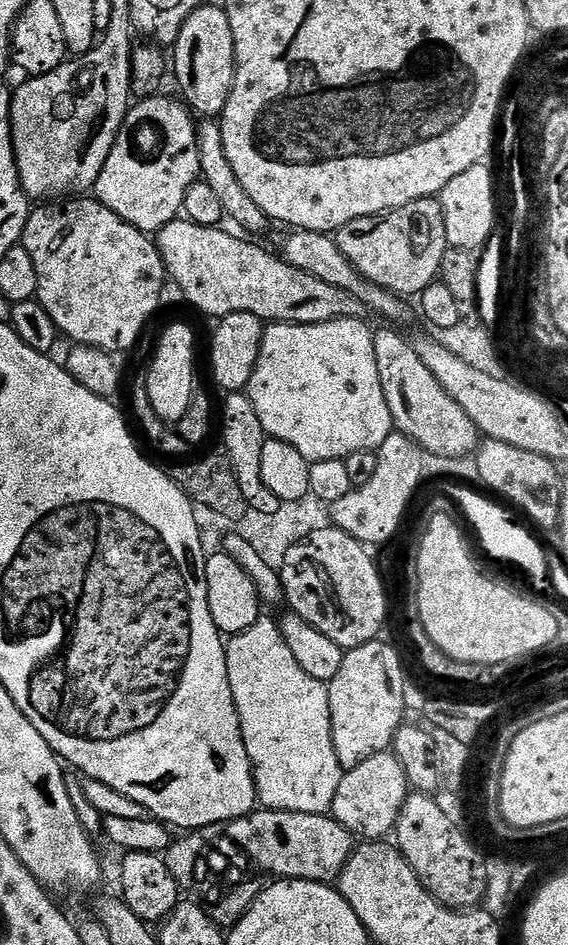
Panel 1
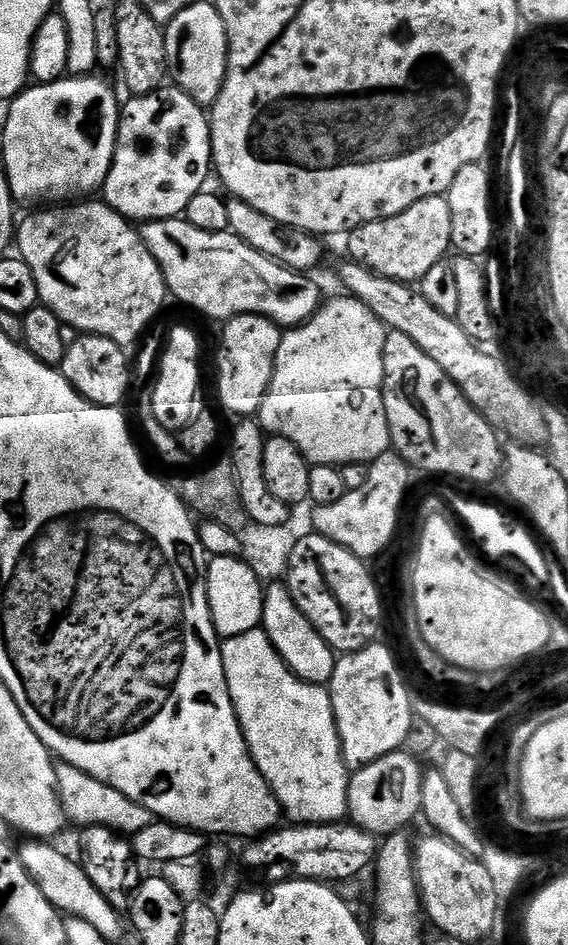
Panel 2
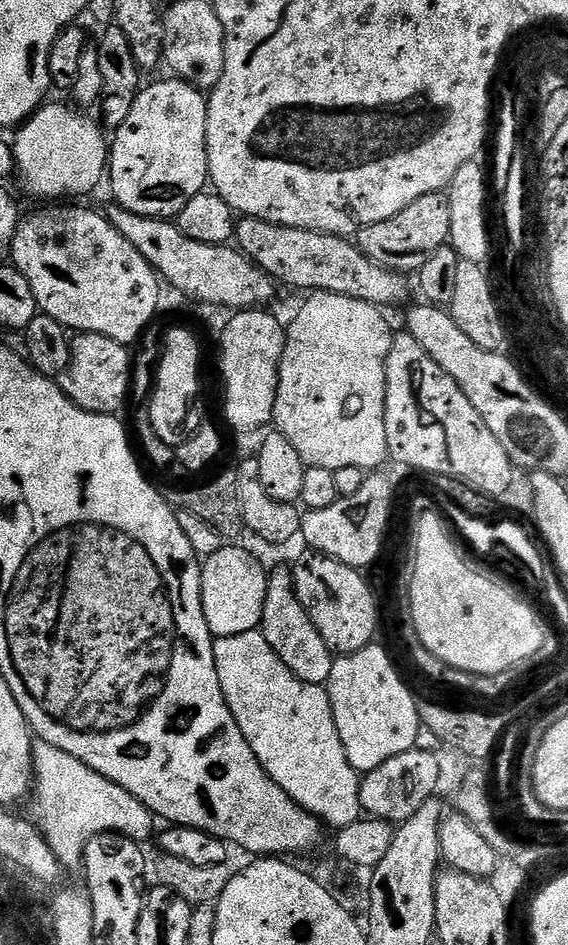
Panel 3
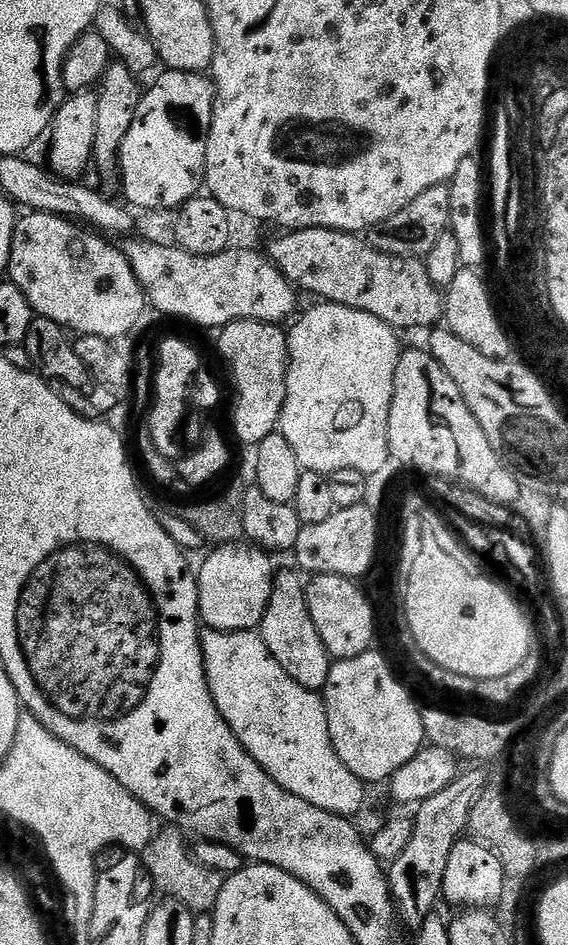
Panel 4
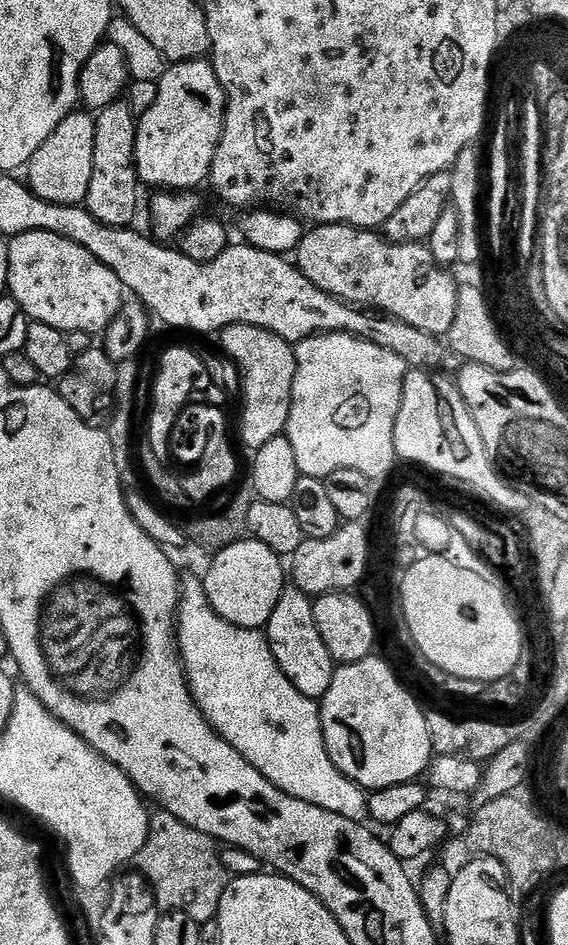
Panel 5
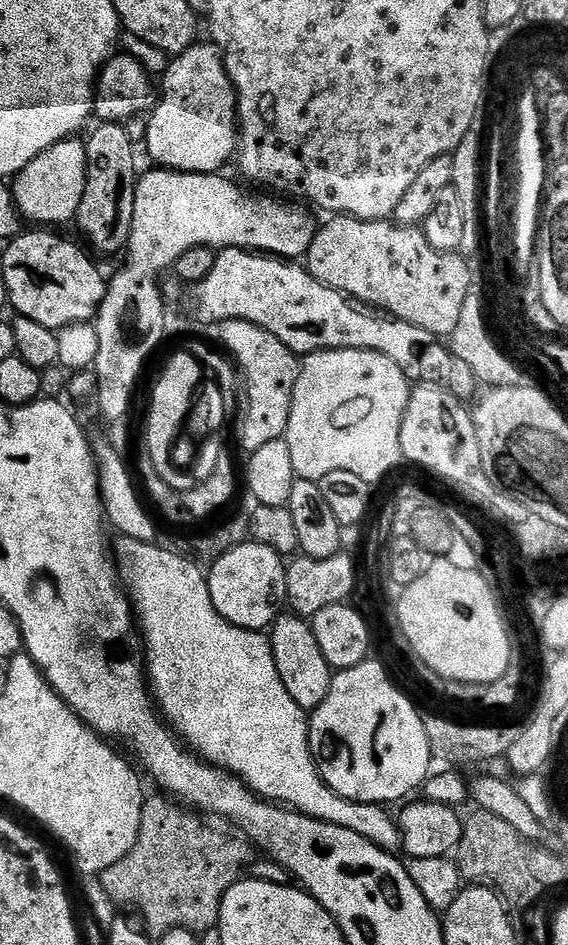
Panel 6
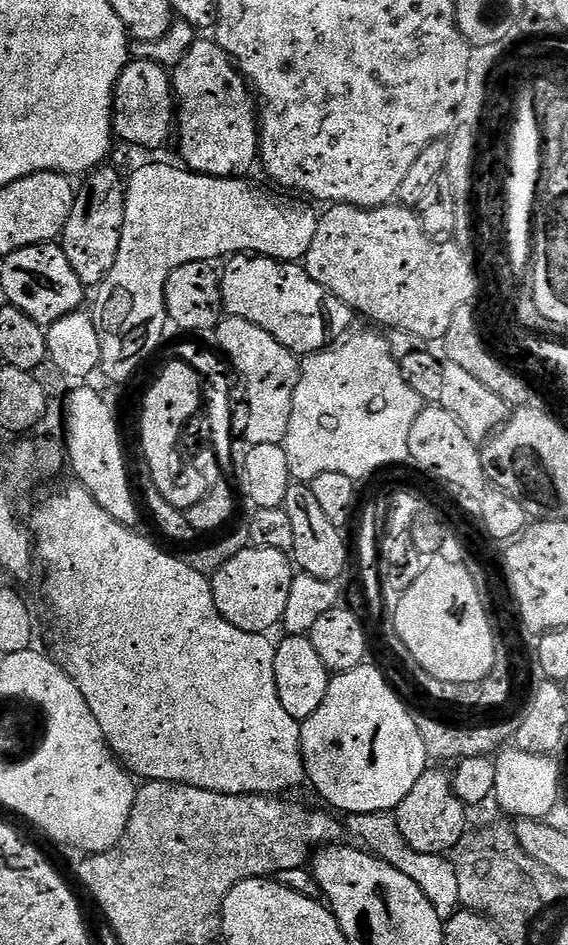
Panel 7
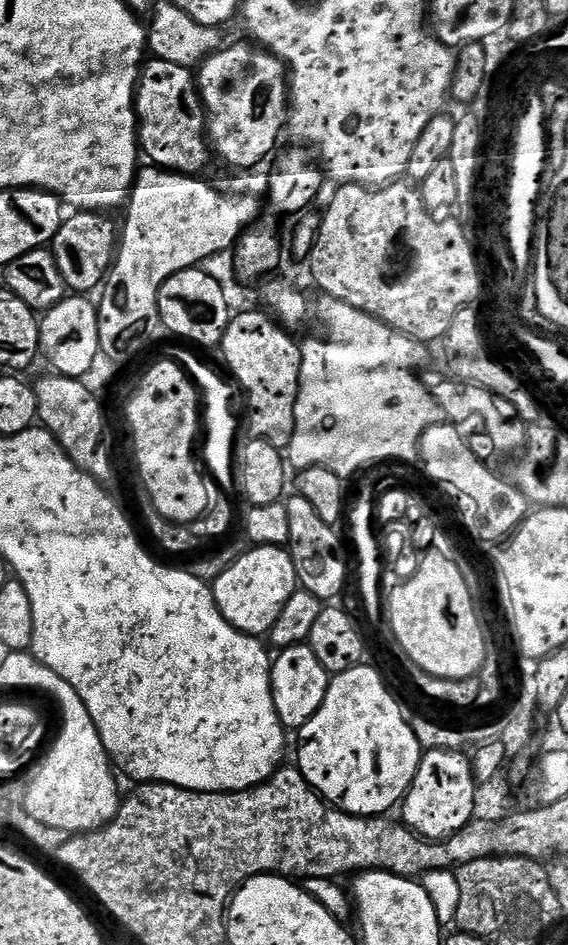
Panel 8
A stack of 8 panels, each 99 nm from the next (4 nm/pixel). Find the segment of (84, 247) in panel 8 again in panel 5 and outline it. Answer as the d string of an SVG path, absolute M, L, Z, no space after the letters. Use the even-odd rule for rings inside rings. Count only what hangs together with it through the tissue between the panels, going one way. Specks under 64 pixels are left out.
M117 102L106 106L101 112L95 113L94 119L94 174L90 174L90 190L86 190L83 207L88 209L98 222L115 228L127 228L133 223L136 211L140 208L140 175L136 173L136 126L137 113L132 113L132 108L125 102Z

